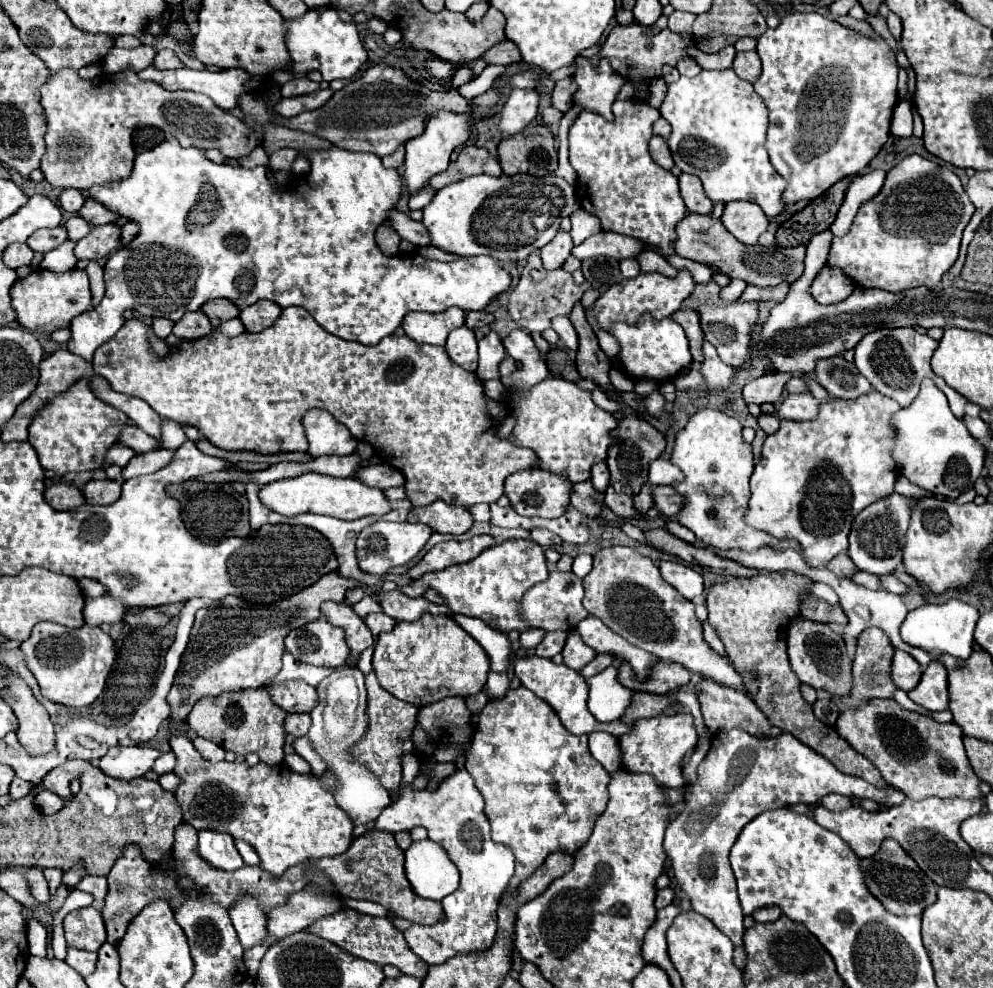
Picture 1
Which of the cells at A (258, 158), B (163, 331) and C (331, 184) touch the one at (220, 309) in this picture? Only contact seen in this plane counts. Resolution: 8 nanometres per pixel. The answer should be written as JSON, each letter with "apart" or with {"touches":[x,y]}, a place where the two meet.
{"A":"apart","B":"apart","C":{"touches":[211,299]}}

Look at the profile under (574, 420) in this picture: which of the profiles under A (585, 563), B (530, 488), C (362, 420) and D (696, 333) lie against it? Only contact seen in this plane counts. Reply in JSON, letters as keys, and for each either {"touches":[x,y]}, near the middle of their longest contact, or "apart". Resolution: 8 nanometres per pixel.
{"A":"apart","B":{"touches":[556,472]},"C":{"touches":[527,448]},"D":"apart"}

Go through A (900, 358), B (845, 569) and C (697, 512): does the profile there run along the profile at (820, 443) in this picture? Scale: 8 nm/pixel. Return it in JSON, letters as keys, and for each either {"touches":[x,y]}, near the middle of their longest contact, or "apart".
{"A":{"touches":[888,396]},"B":{"touches":[833,558]},"C":{"touches":[759,529]}}

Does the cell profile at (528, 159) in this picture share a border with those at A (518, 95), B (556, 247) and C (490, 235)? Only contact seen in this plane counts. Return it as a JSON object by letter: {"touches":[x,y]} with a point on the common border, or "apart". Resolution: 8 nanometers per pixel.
{"A":{"touches":[519,131]},"B":"apart","C":{"touches":[528,173]}}

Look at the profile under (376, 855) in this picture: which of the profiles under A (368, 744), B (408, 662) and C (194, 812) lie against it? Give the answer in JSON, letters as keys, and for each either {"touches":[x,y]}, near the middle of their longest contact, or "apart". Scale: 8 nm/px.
{"A":"apart","B":"apart","C":{"touches":[334,856]}}

